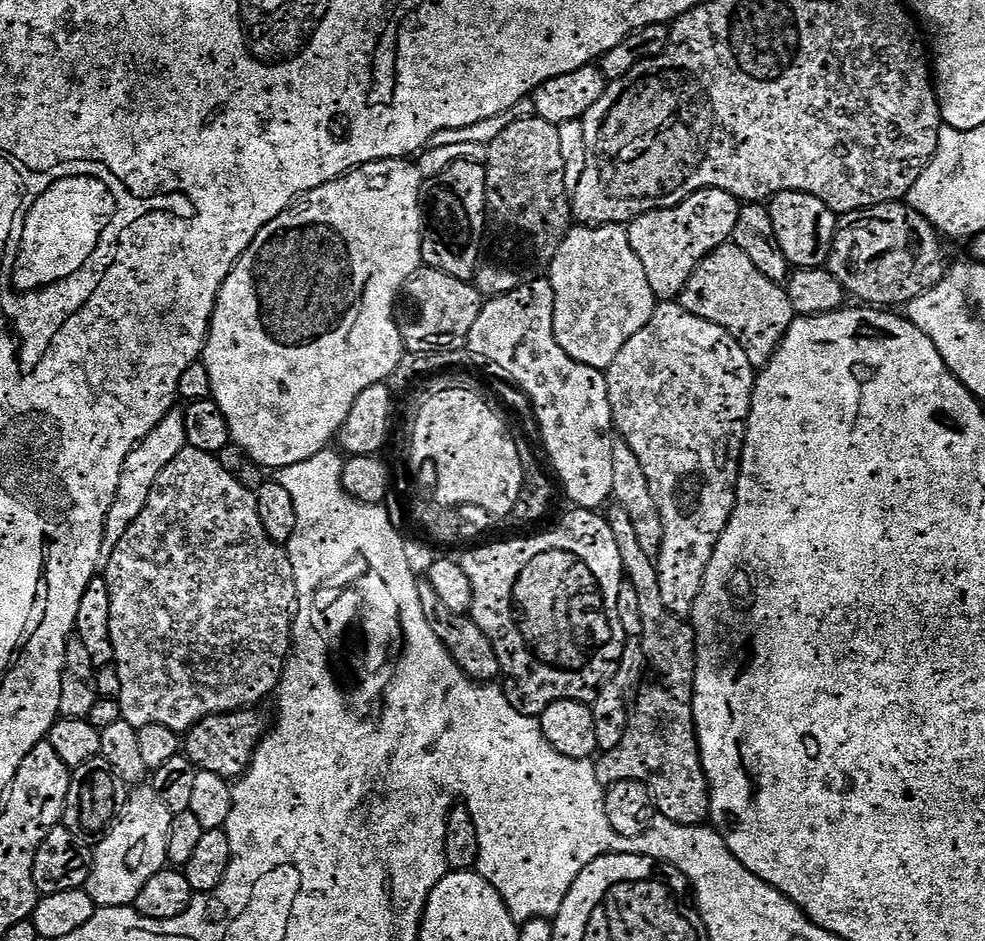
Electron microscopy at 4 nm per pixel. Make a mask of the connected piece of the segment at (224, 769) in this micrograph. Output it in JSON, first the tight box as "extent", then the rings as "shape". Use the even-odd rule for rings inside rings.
{"extent":[182,710,266,778],"shape":[[[256,710],[222,712],[218,716],[207,716],[200,724],[189,728],[182,740],[186,756],[197,769],[213,772],[225,778],[240,778],[252,765],[252,755],[264,739],[266,723]]]}

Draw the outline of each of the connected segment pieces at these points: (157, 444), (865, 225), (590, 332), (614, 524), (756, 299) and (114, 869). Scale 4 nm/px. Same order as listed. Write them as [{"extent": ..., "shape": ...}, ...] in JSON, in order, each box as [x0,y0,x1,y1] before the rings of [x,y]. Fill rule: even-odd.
[{"extent":[102,406,186,554],"shape":[[[173,406],[166,414],[166,418],[162,418],[162,422],[158,422],[158,426],[154,426],[154,430],[146,434],[144,441],[136,445],[136,449],[126,458],[126,466],[122,466],[118,494],[110,506],[110,514],[104,523],[102,550],[105,554],[110,554],[116,549],[118,542],[126,534],[126,530],[130,530],[134,518],[142,514],[146,500],[150,498],[152,487],[158,482],[158,474],[162,474],[162,470],[166,470],[178,458],[178,454],[184,447],[186,447],[184,413],[179,407]]]},{"extent":[826,202,946,306],"shape":[[[893,202],[890,204],[879,204],[873,208],[863,208],[857,212],[845,212],[836,221],[836,233],[834,234],[834,242],[832,243],[832,249],[828,255],[828,263],[826,265],[828,273],[830,273],[839,284],[844,287],[845,293],[849,297],[857,296],[857,301],[863,302],[868,306],[896,306],[892,304],[900,304],[900,306],[906,306],[914,298],[919,296],[925,296],[928,291],[934,287],[940,279],[944,277],[946,271],[946,263],[944,264],[944,248],[940,245],[942,242],[942,236],[935,228],[929,223],[929,221],[915,211],[912,207],[909,207],[904,202]]]},{"extent":[546,224,658,370],"shape":[[[603,224],[601,228],[573,226],[568,229],[562,246],[558,246],[558,254],[554,254],[549,268],[552,269],[546,272],[546,276],[552,281],[554,290],[554,334],[558,338],[558,346],[562,346],[562,350],[566,350],[566,354],[570,354],[570,358],[574,358],[579,364],[607,370],[614,358],[618,358],[618,350],[622,350],[622,346],[626,346],[626,342],[630,342],[630,338],[634,338],[634,334],[638,334],[638,330],[642,330],[642,326],[650,322],[658,303],[654,290],[650,290],[650,282],[646,282],[646,270],[642,270],[642,262],[638,262],[638,254],[634,254],[630,246],[627,231],[618,224]]]},{"extent":[595,506,709,825],"shape":[[[612,506],[607,509],[606,519],[610,530],[614,530],[614,542],[618,542],[618,554],[622,554],[622,566],[627,583],[634,586],[638,594],[638,637],[644,647],[644,660],[648,663],[648,677],[640,689],[635,689],[634,699],[628,709],[626,734],[614,750],[603,753],[595,761],[598,782],[611,786],[623,780],[645,784],[652,793],[654,808],[670,822],[703,825],[709,819],[708,779],[700,761],[700,740],[696,736],[696,723],[692,713],[692,683],[696,677],[696,631],[687,619],[670,614],[662,602],[662,590],[658,590],[658,574],[653,557],[647,556],[634,534],[634,526],[626,510]]]},{"extent":[678,242,797,370],"shape":[[[731,242],[716,248],[696,267],[678,302],[690,314],[706,318],[706,322],[714,322],[714,326],[722,326],[722,330],[729,332],[738,346],[742,346],[746,358],[756,370],[763,370],[772,361],[776,347],[783,342],[792,321],[797,317],[790,306],[787,291],[777,281],[766,278],[766,274],[762,274],[762,270],[758,270],[758,266],[754,266],[754,262],[750,262],[750,258],[746,258],[746,254],[742,254],[742,250],[738,250],[738,246]]]},{"extent":[86,782,173,908],"shape":[[[145,782],[139,786],[133,787],[129,791],[126,802],[121,807],[114,823],[103,833],[100,845],[95,845],[94,855],[92,858],[92,869],[90,870],[90,878],[86,885],[86,891],[90,894],[90,898],[96,903],[97,908],[122,908],[125,906],[135,905],[138,894],[142,890],[142,886],[146,886],[146,882],[150,882],[150,878],[154,878],[154,874],[158,874],[168,864],[168,839],[170,838],[170,822],[172,821],[173,814],[166,808],[166,803],[162,802],[161,798],[158,798],[158,794],[155,793],[153,785]]]}]

